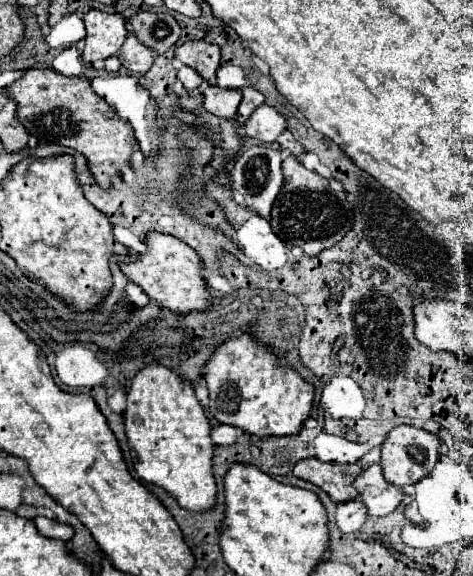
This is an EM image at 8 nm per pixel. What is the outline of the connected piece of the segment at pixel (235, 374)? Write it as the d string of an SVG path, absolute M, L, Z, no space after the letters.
M240 335L234 339L228 339L222 343L214 357L206 365L206 375L204 375L208 389L210 389L210 403L208 409L214 415L216 421L232 427L240 427L242 431L258 437L288 437L288 435L298 435L302 429L302 423L310 417L312 411L312 399L314 399L314 387L306 383L298 371L290 367L282 367L280 359L262 347L262 343L254 343L250 335Z

